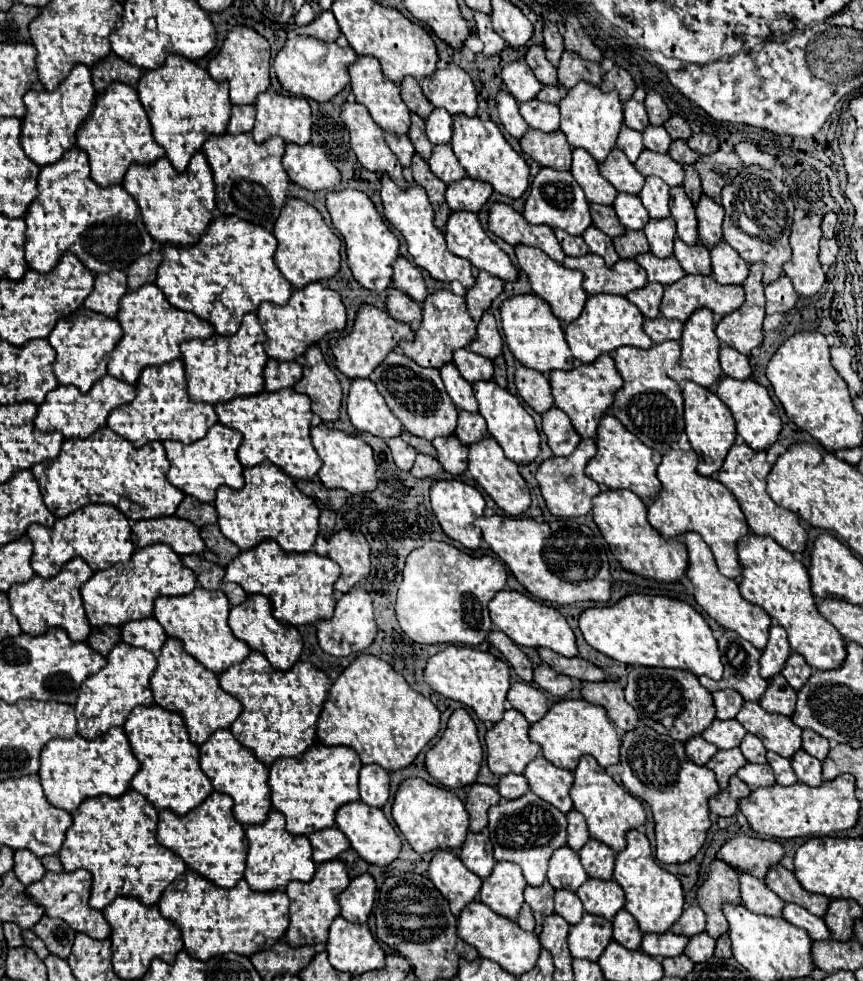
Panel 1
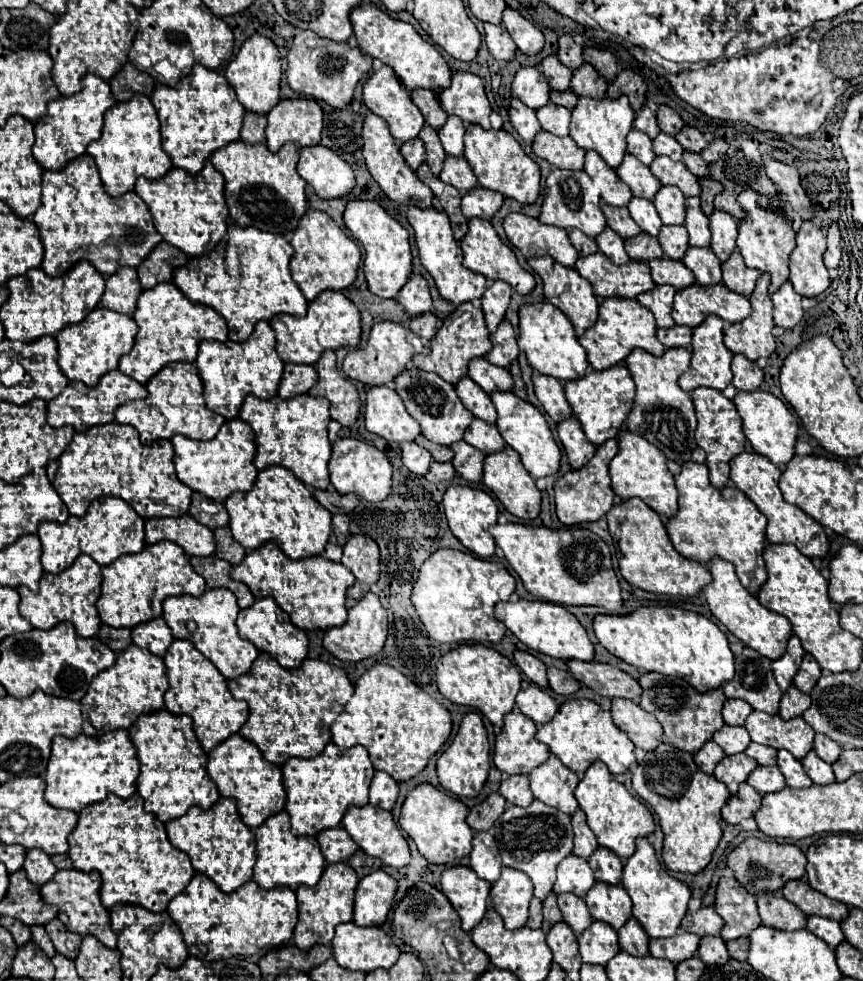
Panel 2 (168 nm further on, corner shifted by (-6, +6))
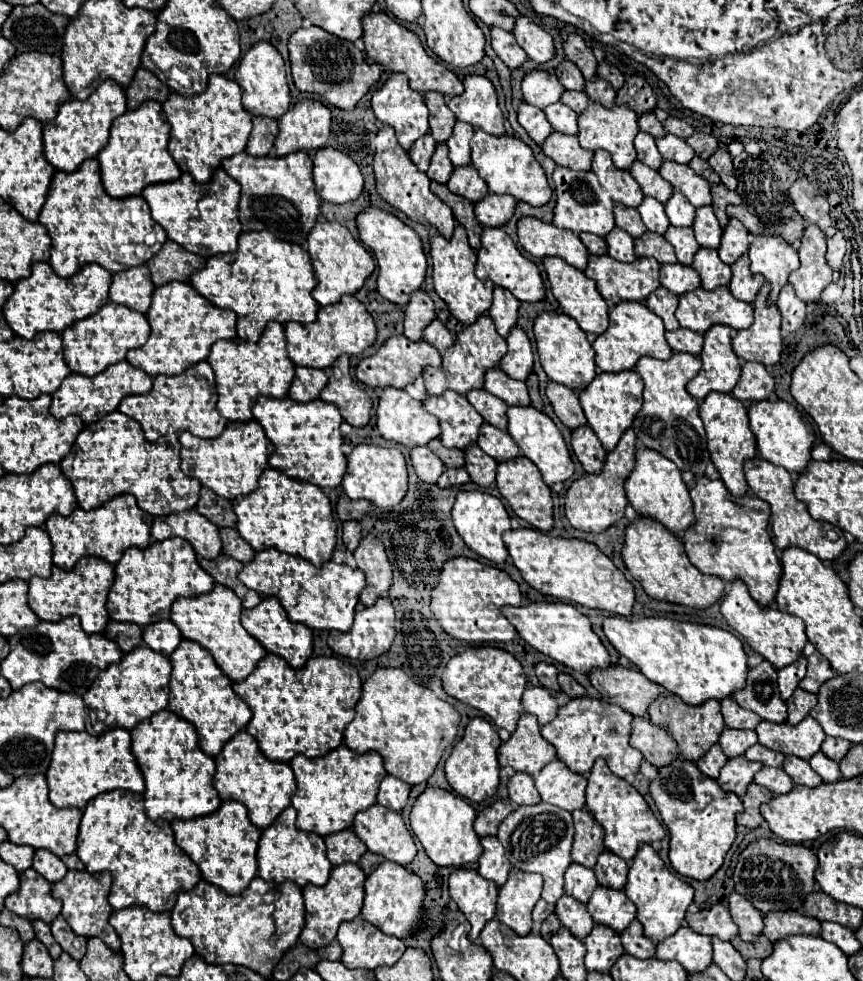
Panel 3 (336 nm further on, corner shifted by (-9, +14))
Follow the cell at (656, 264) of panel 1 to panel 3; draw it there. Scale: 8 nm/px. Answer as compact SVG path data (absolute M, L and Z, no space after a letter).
M661 264L659 268L661 272L661 286L665 286L667 290L671 290L673 294L685 294L689 290L695 290L701 282L699 282L699 274L685 264Z

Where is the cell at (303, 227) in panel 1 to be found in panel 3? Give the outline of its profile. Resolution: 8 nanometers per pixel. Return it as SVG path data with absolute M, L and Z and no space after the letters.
M319 218L313 230L307 236L307 252L311 256L313 274L317 280L317 286L313 288L313 298L319 302L319 306L329 306L333 302L339 302L343 294L355 294L367 276L375 270L373 256L369 250L353 238L353 234L339 222L329 222L325 218Z

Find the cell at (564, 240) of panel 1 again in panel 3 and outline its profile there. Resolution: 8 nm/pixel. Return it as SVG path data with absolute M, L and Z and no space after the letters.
M581 234L579 238L581 238L581 242L587 246L587 250L589 250L591 254L607 254L605 238L595 236L595 234Z

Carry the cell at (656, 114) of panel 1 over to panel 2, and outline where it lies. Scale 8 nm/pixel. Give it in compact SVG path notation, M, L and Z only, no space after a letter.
M660 106L656 118L658 118L660 130L662 130L664 134L668 134L668 136L676 136L676 134L684 128L682 118L680 118L672 108L668 108L668 106Z

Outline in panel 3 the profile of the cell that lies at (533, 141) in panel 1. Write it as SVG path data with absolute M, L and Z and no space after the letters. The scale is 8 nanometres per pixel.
M551 132L541 148L559 166L567 166L573 170L591 170L593 152L581 148L577 136Z

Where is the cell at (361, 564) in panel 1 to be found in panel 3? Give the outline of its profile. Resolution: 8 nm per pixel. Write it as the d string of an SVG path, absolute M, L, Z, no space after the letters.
M369 534L359 542L353 556L357 566L367 576L367 586L361 590L359 602L371 606L379 596L383 596L383 592L387 592L391 584L391 566L385 554L385 546L381 546L381 542Z

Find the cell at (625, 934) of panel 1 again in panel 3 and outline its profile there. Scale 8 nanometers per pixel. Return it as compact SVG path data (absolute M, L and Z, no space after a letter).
M633 920L623 932L621 932L621 942L627 954L635 958L651 958L655 956L655 944L653 940L645 938L643 926L639 920Z

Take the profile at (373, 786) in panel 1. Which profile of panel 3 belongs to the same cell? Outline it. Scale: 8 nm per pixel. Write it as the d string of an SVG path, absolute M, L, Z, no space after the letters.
M387 774L379 786L379 794L377 794L377 802L381 806L387 806L395 812L401 812L403 806L407 804L407 798L409 798L409 790L411 786L401 782L399 778Z

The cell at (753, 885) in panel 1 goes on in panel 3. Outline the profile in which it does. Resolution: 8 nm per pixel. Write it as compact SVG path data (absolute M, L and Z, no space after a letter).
M799 910L769 912L763 916L763 922L765 922L763 934L771 942L777 942L789 934L819 934L821 932L819 920L807 914L801 914Z

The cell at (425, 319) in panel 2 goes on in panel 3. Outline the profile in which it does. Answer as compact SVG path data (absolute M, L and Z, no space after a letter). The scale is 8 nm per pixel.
M435 318L425 330L423 330L423 338L433 344L441 354L453 344L453 334L443 326L443 322L439 318Z

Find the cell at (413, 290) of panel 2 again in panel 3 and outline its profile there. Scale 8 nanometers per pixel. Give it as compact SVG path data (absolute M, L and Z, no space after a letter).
M415 290L409 298L409 304L405 304L405 336L409 340L421 340L423 328L435 318L433 300L423 290Z

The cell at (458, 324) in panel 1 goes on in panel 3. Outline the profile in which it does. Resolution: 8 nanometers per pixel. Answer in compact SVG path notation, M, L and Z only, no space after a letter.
M481 314L473 324L467 324L457 336L453 346L449 346L443 354L443 362L439 368L425 366L423 368L423 378L425 378L425 388L429 394L443 394L445 390L455 390L459 394L469 392L471 388L481 388L483 386L483 374L487 368L499 366L501 356L507 352L507 342L501 338L495 330L495 324L489 316Z

